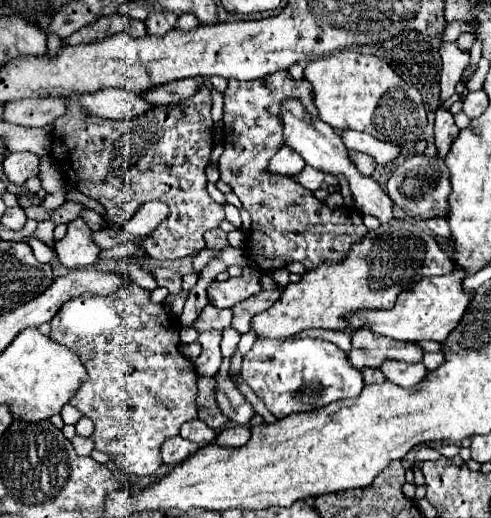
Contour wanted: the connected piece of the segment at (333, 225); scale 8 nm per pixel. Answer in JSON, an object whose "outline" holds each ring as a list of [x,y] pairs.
{"outline":[[[287,71],[255,81],[231,79],[225,91],[225,151],[219,159],[219,171],[221,181],[231,185],[251,215],[253,233],[249,233],[245,241],[245,257],[261,271],[273,271],[293,261],[303,263],[307,269],[315,269],[323,263],[341,263],[351,245],[369,233],[357,209],[351,209],[351,215],[343,209],[329,209],[291,177],[267,175],[271,155],[283,145],[283,123],[279,123],[277,115],[281,101],[287,97],[299,97],[305,109],[317,115],[311,85],[305,79],[291,79]]]}

